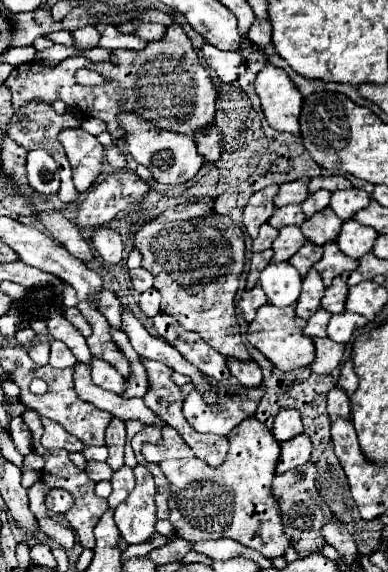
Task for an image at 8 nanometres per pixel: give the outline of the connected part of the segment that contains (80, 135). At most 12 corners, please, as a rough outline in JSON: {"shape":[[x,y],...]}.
{"shape":[[84,129],[60,141],[76,189],[88,191],[102,173],[102,145]]}

